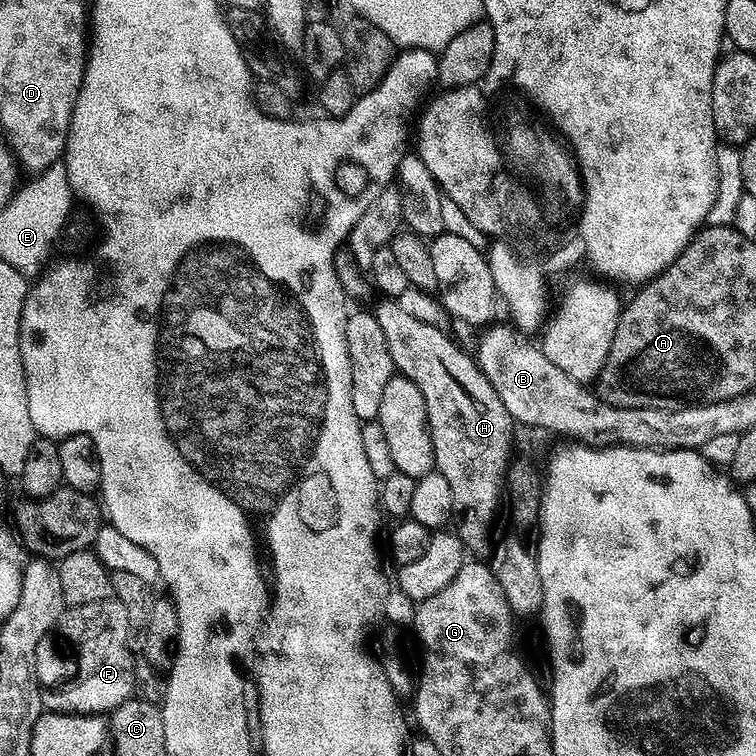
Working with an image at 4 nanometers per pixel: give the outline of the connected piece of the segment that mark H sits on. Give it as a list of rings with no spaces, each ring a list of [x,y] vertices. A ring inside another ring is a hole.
[[[384,298],[374,308],[378,318],[378,326],[382,326],[382,334],[386,334],[386,346],[390,346],[390,358],[393,369],[399,375],[410,378],[418,390],[422,390],[422,398],[426,398],[426,418],[430,438],[434,446],[436,459],[435,471],[442,473],[446,482],[450,482],[450,494],[454,494],[454,509],[461,516],[458,535],[465,549],[489,547],[488,531],[492,528],[492,519],[496,516],[496,507],[502,504],[504,476],[508,473],[508,462],[513,455],[512,428],[514,421],[511,414],[502,406],[502,398],[490,386],[486,374],[476,365],[475,359],[468,356],[443,332],[435,323],[427,324],[419,321],[408,311],[402,310],[399,299]]]

